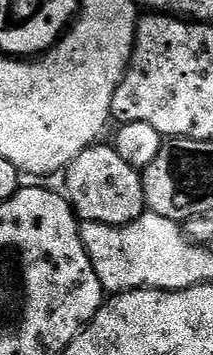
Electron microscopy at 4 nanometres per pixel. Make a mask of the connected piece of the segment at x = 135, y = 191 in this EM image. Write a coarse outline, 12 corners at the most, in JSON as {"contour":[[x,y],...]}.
{"contour":[[112,145],[64,171],[82,223],[126,226],[146,213],[142,171]]}

